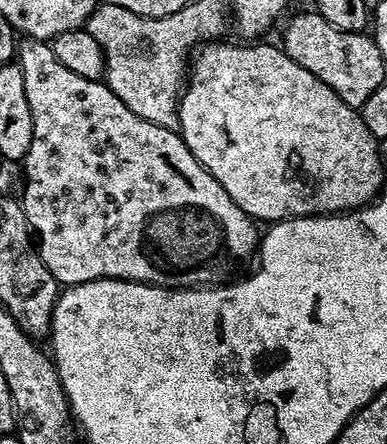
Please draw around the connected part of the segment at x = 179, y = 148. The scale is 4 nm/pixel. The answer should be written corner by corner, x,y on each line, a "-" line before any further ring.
21,38
18,43
18,62
22,69
22,82
26,85
26,101
30,105
30,117
34,125
34,137
30,141
28,155
23,159
24,193
22,202
28,218
28,226
32,228
38,240
40,259
50,269
57,284
89,283
95,279
126,279
130,283
153,283
156,287
210,287
231,280
232,259
248,259
257,254
258,230
251,215
247,215
214,181
214,177
201,163
194,153
184,144
180,134
170,129
162,129
162,125
154,125
126,109
122,101
108,88
107,82
99,79
78,77
78,73
70,73
58,57
54,57
51,46
42,39

